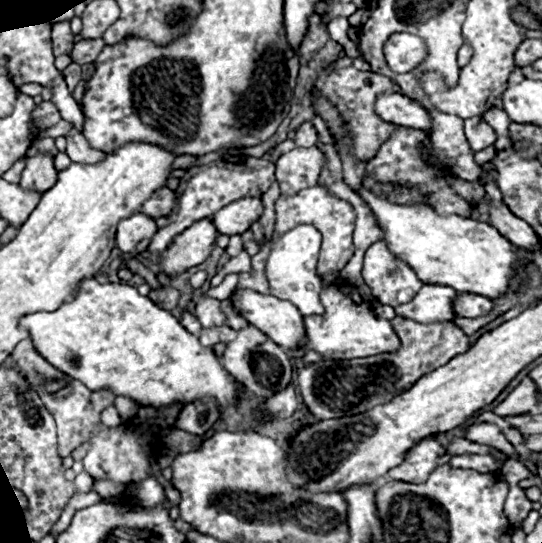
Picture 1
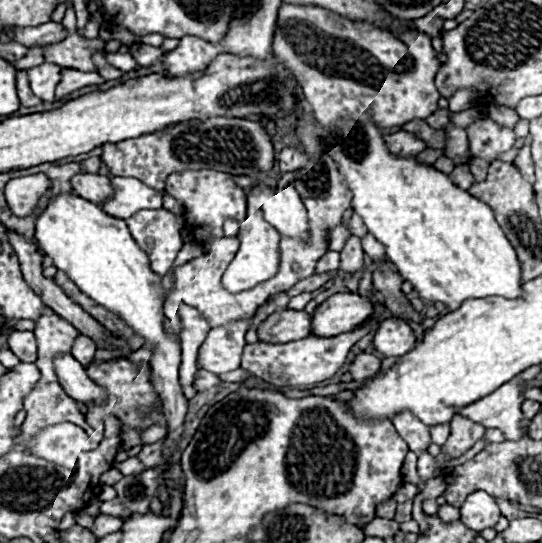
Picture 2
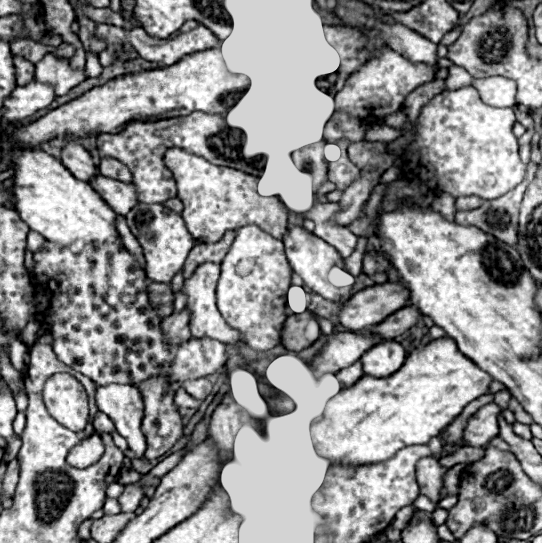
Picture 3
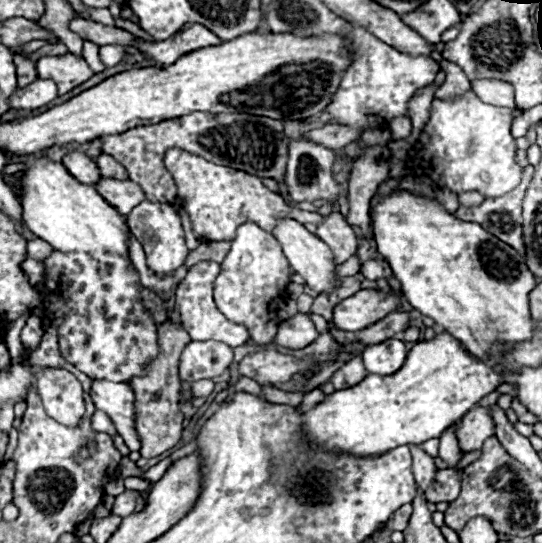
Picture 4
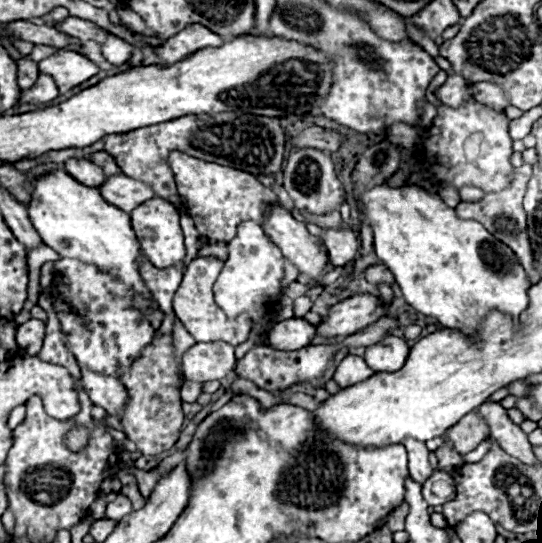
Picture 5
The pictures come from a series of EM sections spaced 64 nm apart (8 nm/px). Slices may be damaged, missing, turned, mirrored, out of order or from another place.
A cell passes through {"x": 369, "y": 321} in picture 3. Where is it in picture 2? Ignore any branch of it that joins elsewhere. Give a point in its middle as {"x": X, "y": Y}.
{"x": 342, "y": 314}

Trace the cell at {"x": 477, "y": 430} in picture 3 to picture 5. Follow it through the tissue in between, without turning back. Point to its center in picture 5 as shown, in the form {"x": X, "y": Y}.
{"x": 471, "y": 432}

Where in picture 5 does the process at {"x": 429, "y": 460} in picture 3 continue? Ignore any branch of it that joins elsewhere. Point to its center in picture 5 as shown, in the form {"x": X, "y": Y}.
{"x": 419, "y": 456}

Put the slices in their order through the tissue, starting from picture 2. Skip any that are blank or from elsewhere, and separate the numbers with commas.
2, 1, 5, 4, 3

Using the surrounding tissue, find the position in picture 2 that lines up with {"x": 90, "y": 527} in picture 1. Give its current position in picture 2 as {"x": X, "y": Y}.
{"x": 531, "y": 78}

